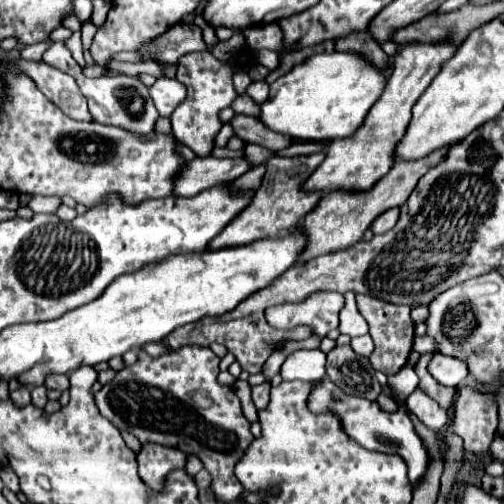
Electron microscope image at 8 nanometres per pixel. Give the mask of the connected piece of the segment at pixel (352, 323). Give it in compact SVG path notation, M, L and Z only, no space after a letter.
M347 292L345 294L345 308L339 313L339 332L347 334L351 338L367 334L367 322L359 314L355 306L355 294Z

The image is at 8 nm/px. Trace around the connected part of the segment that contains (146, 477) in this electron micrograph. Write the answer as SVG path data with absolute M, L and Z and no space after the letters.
M145 444L137 456L139 476L153 490L159 492L165 486L171 470L185 468L185 454L177 448L165 448L161 444Z

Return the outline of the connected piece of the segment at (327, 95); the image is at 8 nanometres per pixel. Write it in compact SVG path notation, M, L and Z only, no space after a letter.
M331 52L331 54L313 54L305 62L293 66L287 74L277 78L271 84L271 96L261 104L261 120L275 132L287 134L295 140L333 140L347 138L363 124L363 118L369 114L371 106L383 94L387 86L387 72L375 66L367 56L359 52Z

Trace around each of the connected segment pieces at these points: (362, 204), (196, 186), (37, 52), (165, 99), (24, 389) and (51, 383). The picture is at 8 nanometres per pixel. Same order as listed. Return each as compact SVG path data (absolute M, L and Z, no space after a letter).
M445 146L445 150L435 150L419 160L411 160L411 162L399 160L391 168L389 174L385 174L371 190L363 190L363 194L347 194L347 190L327 192L319 200L319 204L303 218L303 224L299 224L307 238L307 246L305 246L299 262L307 262L311 258L343 250L343 248L349 248L351 244L359 242L363 238L365 230L371 226L371 222L379 214L383 214L385 210L389 210L393 206L403 206L403 202L407 202L407 198L409 198L411 190L417 186L419 178L427 170L431 170L433 166L443 162L443 158L447 158L447 150L449 150L449 146Z
M213 156L195 158L187 162L187 166L175 178L175 194L177 196L195 196L211 186L221 182L231 182L251 170L251 162L245 156L217 160Z
M39 42L39 44L35 44L35 46L23 46L21 48L21 58L25 58L25 60L41 60L41 56L43 56L43 52L47 50L47 42Z
M157 78L157 82L149 88L149 96L161 116L171 116L171 112L185 100L185 94L185 86L169 78Z
M19 384L19 388L15 392L11 392L11 400L17 404L17 406L25 406L31 402L31 396L29 396L29 386L27 384Z
M49 374L45 388L55 388L55 390L67 390L69 388L69 378L65 374Z

